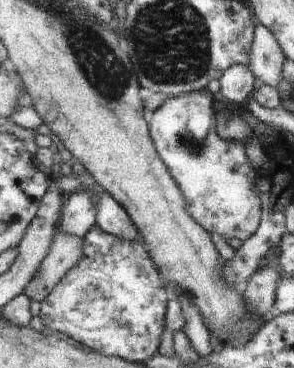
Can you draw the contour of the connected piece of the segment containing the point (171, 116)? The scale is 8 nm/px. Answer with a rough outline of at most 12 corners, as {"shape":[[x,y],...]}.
{"shape":[[210,94],[149,114],[158,153],[206,231],[247,241],[263,216],[245,144]]}

